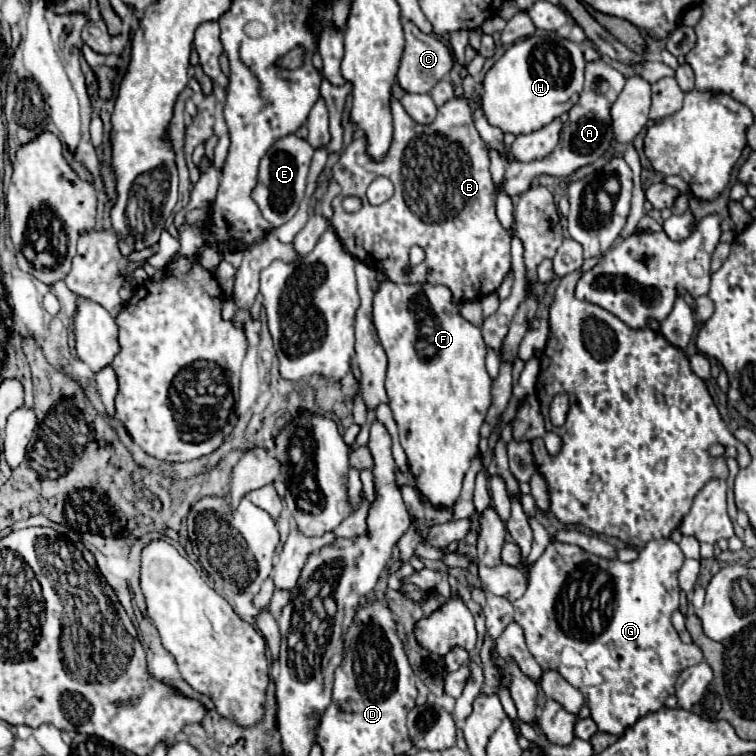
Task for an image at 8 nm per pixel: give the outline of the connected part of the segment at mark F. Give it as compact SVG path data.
M390 283L380 285L374 295L374 325L380 343L388 355L386 391L390 409L394 413L400 443L408 455L418 489L436 509L450 507L460 491L462 479L470 467L472 457L478 453L480 427L490 407L490 375L484 367L486 345L480 327L468 323L462 315L462 303L452 299L452 291L444 285L432 283Z

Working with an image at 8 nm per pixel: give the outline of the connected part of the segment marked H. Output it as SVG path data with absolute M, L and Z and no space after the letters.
M554 33L532 35L508 47L484 77L482 109L490 125L502 133L528 135L568 113L580 99L584 83L584 53L570 39Z

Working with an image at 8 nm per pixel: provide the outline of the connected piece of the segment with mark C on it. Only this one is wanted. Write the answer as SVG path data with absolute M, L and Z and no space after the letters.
M404 21L404 37L406 37L406 45L404 45L402 63L398 69L398 83L404 91L428 93L434 87L434 83L438 83L452 69L452 63L454 63L452 53L436 35L422 33L412 21Z

